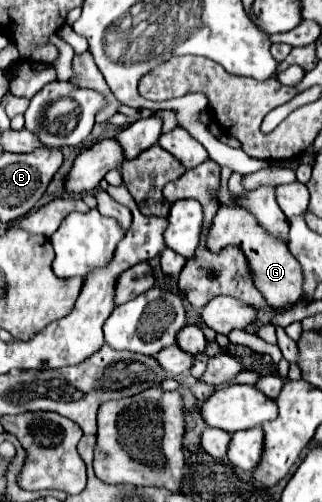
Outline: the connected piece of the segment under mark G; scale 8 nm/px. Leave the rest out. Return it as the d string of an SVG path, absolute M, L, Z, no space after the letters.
M236 203L220 205L214 217L212 229L208 233L210 251L218 253L226 245L238 245L246 253L252 275L254 275L254 283L270 307L276 309L286 303L296 303L300 299L300 295L304 293L302 291L302 283L304 283L302 265L292 257L292 253L288 251L286 243L282 243L282 239L274 239L268 231L262 231L262 227L258 227L258 219L254 219L254 215L246 211L246 207L236 205Z

